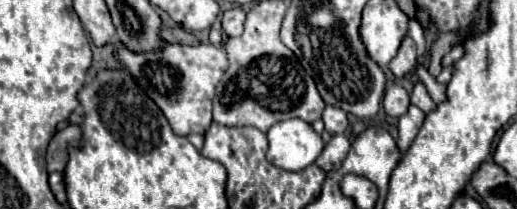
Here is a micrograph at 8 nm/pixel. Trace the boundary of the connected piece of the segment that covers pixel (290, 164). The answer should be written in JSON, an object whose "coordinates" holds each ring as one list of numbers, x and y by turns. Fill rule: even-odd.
{"coordinates":[[301,118,277,122,267,132,267,138,267,160,273,166,289,172,297,172,311,166,323,150,321,136,311,128,311,124,303,122]]}

